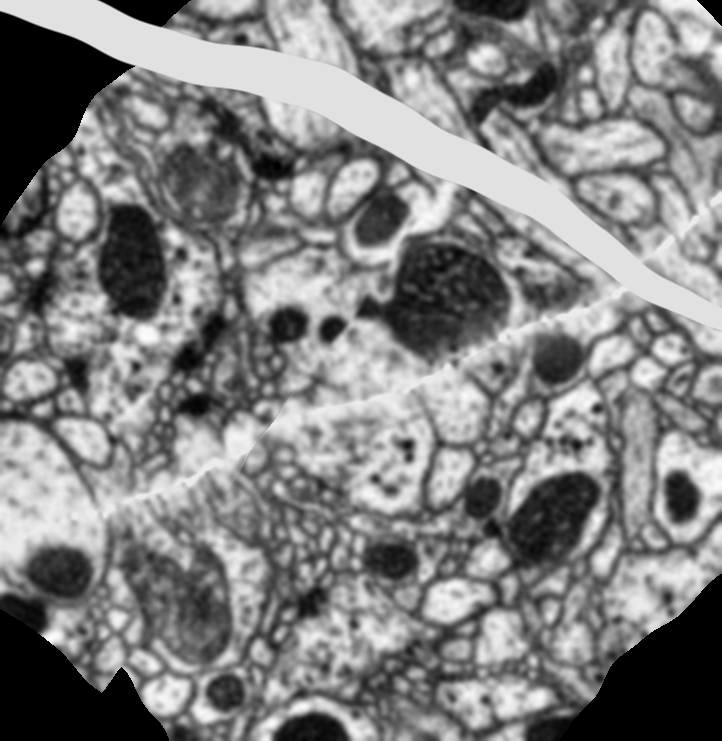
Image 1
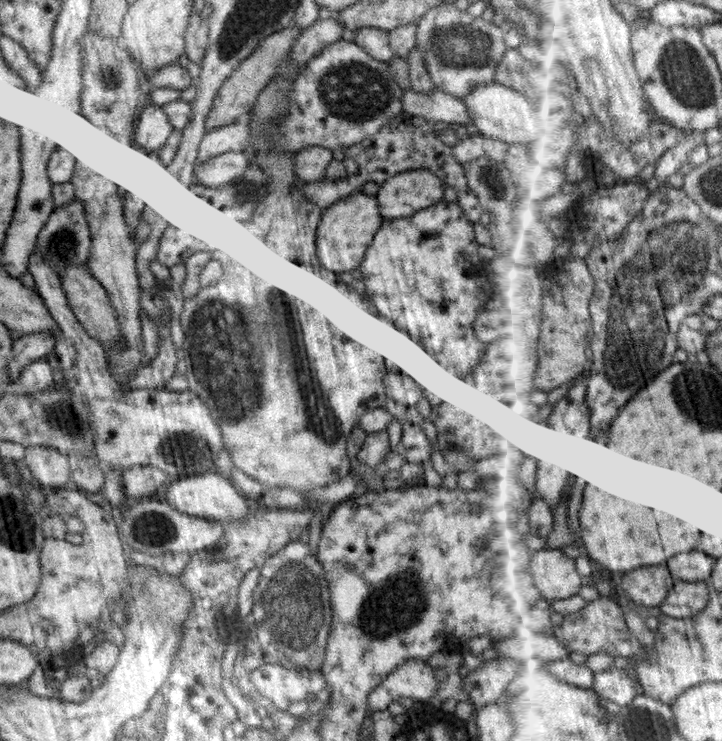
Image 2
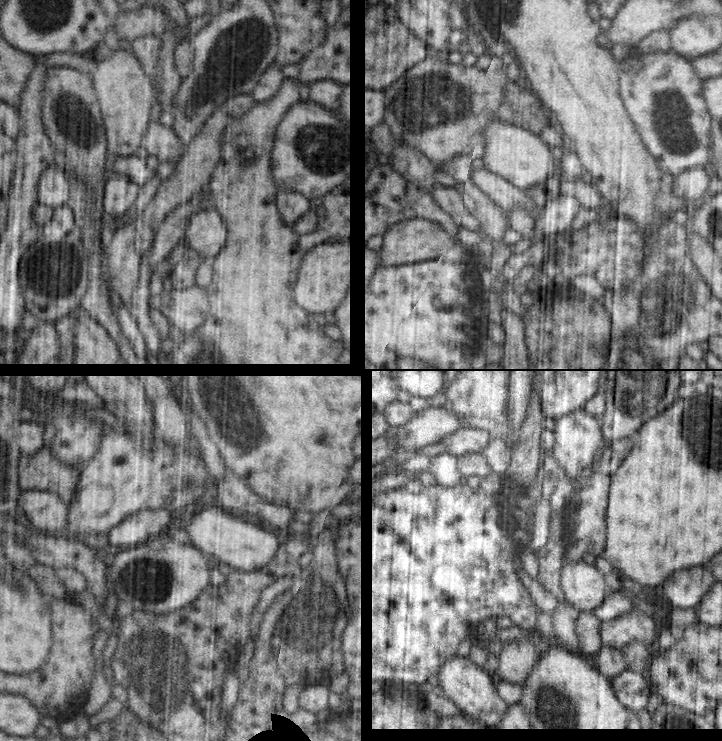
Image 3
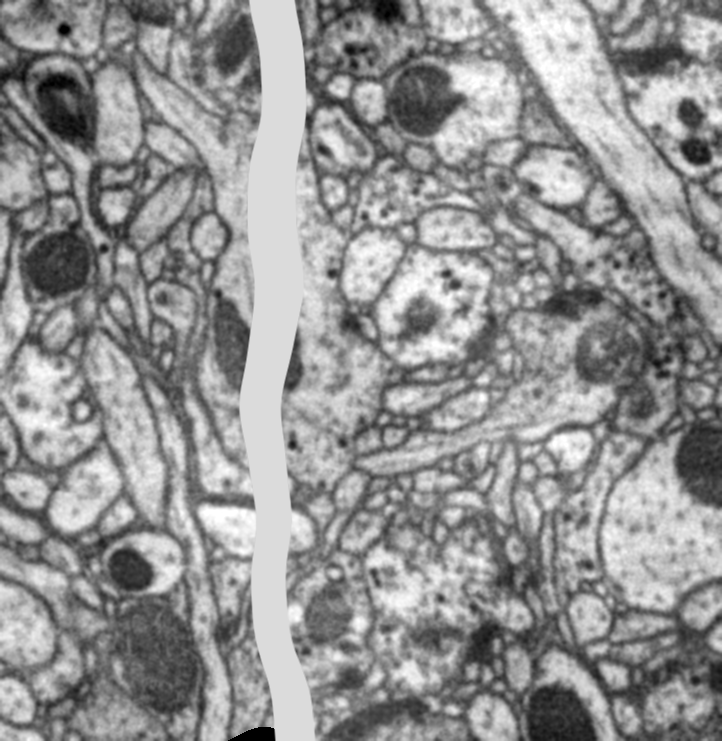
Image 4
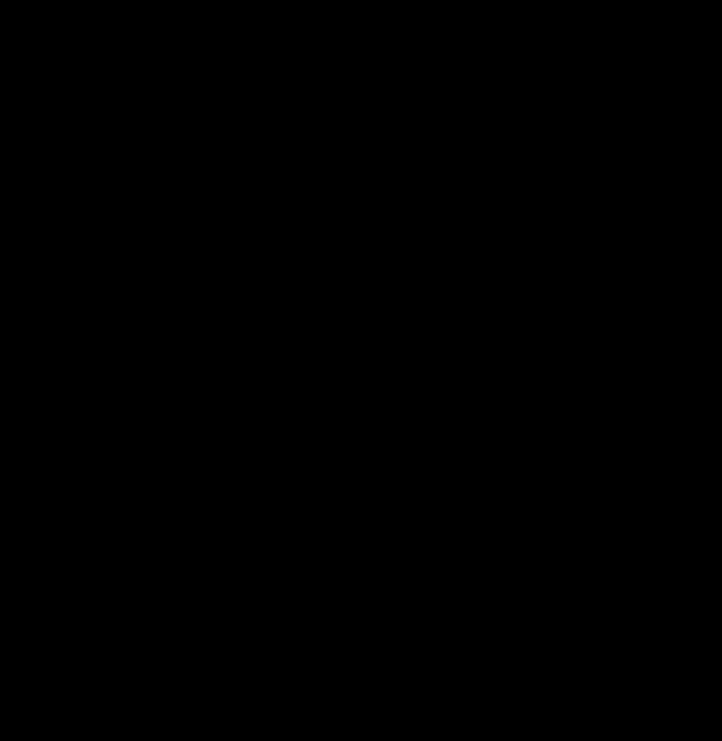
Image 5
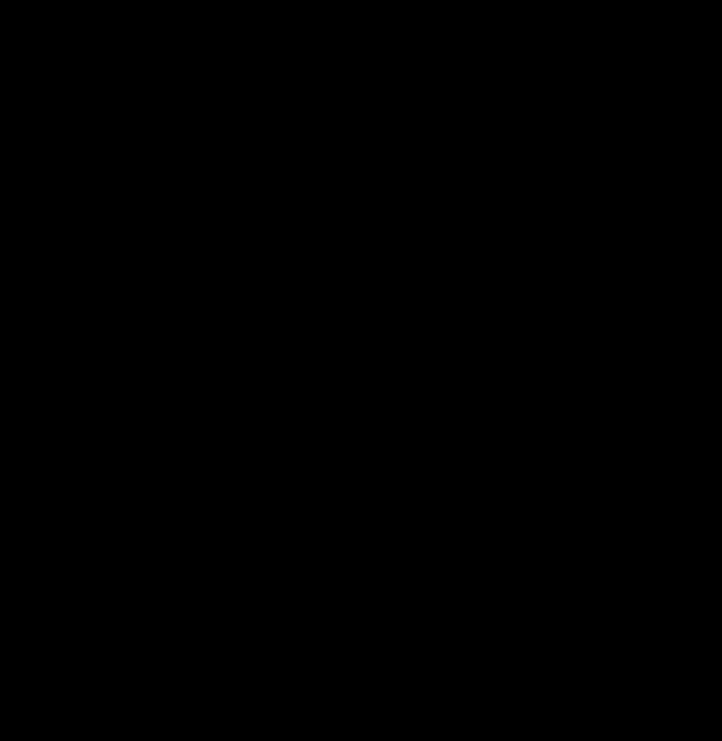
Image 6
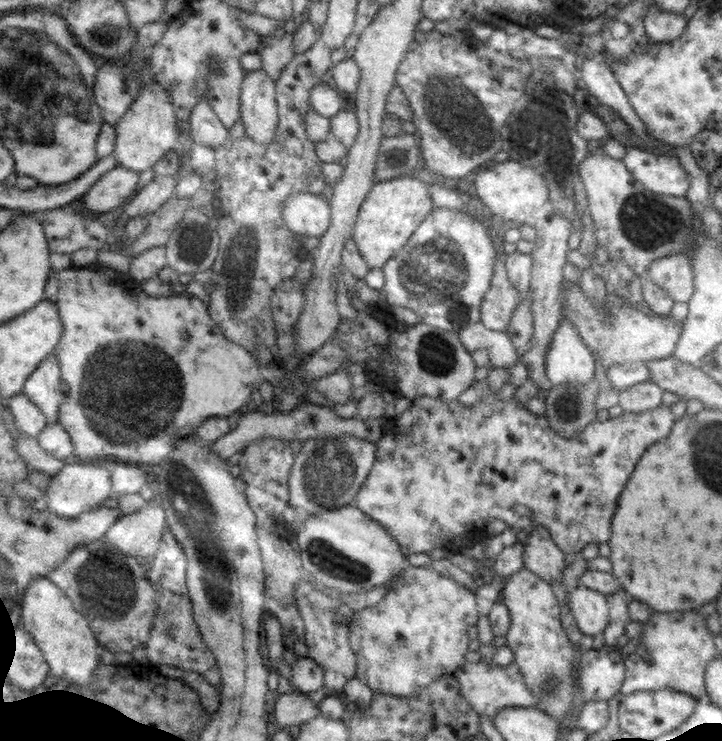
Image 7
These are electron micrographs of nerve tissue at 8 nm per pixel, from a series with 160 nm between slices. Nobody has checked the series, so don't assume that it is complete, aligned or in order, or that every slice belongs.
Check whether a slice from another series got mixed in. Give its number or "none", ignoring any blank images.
none

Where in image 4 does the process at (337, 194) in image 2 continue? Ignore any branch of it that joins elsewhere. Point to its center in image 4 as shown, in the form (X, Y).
(394, 193)

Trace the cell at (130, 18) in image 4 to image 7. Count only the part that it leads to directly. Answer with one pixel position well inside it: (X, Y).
(144, 9)

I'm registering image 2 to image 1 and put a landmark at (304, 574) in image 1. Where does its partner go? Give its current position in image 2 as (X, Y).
(567, 214)

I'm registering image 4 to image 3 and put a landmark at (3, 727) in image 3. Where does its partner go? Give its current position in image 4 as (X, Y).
(3, 711)

